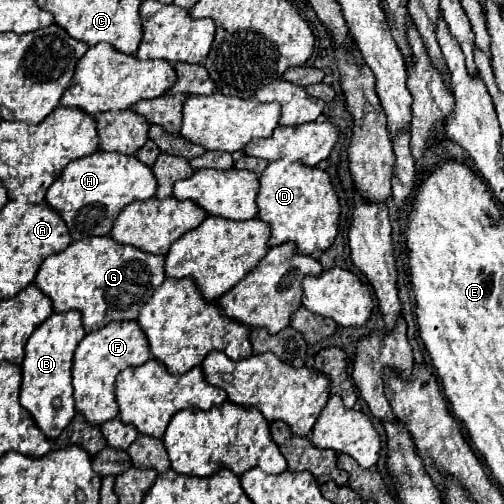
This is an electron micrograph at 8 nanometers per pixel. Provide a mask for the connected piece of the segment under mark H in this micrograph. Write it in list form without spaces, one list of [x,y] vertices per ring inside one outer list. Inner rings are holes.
[[[98,150],[90,156],[84,156],[80,160],[74,160],[72,164],[68,164],[64,168],[64,172],[60,174],[60,178],[56,178],[56,182],[48,188],[46,192],[46,204],[52,206],[66,222],[72,240],[84,240],[88,236],[106,236],[110,234],[114,220],[118,218],[118,214],[132,202],[132,200],[146,200],[152,198],[156,194],[156,178],[150,166],[144,166],[136,156],[126,156],[120,152],[106,152],[106,150]]]

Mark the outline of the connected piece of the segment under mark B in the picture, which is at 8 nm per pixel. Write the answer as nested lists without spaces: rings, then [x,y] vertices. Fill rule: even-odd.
[[[54,312],[48,320],[44,320],[36,332],[26,342],[26,356],[22,362],[22,392],[20,402],[36,420],[36,426],[48,436],[56,438],[70,424],[76,414],[74,398],[72,398],[72,358],[74,350],[84,338],[82,328],[82,312]]]

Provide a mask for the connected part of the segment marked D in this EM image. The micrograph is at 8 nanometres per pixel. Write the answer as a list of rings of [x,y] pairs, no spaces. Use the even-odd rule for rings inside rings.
[[[286,158],[270,162],[260,174],[258,218],[272,228],[270,246],[296,242],[298,252],[314,254],[330,248],[340,226],[340,200],[332,178],[318,166],[304,166],[302,162],[288,162]]]

